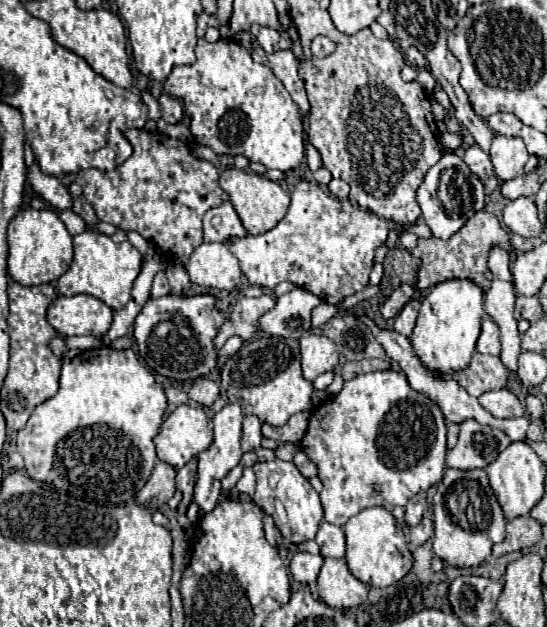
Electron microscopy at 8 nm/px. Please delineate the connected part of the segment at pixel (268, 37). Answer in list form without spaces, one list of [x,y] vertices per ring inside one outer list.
[[[263,26],[261,32],[259,32],[259,44],[261,48],[267,52],[267,54],[273,54],[279,50],[280,34],[279,30],[275,28],[269,28],[269,26]]]

